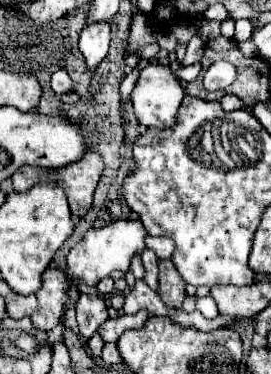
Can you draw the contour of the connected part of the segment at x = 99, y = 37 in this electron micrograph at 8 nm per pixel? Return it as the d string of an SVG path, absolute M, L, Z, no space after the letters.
M94 23L86 25L80 33L80 53L84 57L86 69L96 69L98 63L106 57L110 45L110 25Z

